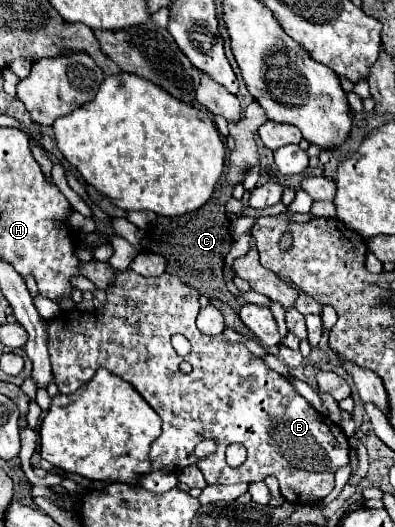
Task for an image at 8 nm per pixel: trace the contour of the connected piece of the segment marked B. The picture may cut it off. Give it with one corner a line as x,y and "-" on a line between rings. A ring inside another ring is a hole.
132,269
120,271
116,283
106,291
106,303
102,309
80,313
80,311
62,311
52,321
48,321
48,347
52,371
58,383
60,393
74,393
82,383
92,379
98,367
106,367
124,381
132,383
136,391
146,399
146,403
162,419
162,435
150,445
150,463
154,469
178,473
186,465
198,463
198,469
204,473
206,483
254,483
264,481
268,475
274,475
280,483
280,493
286,501
294,505
312,505
328,497
334,489
334,473
348,465
350,445
342,429
330,421
330,417
318,413
304,397
300,397
292,385
276,371
268,369
258,357
254,357
244,345
228,343
222,335
206,335
196,327
198,291
184,285
174,275
162,273
158,277
140,277
-
174,333
182,333
186,339
194,339
192,351
186,357
180,357
170,339
-
188,361
194,369
192,373
180,373
178,365
-
204,441
218,441
216,453
196,461
194,447
-
230,443
242,443
248,449
246,461
232,469
226,463
224,451

